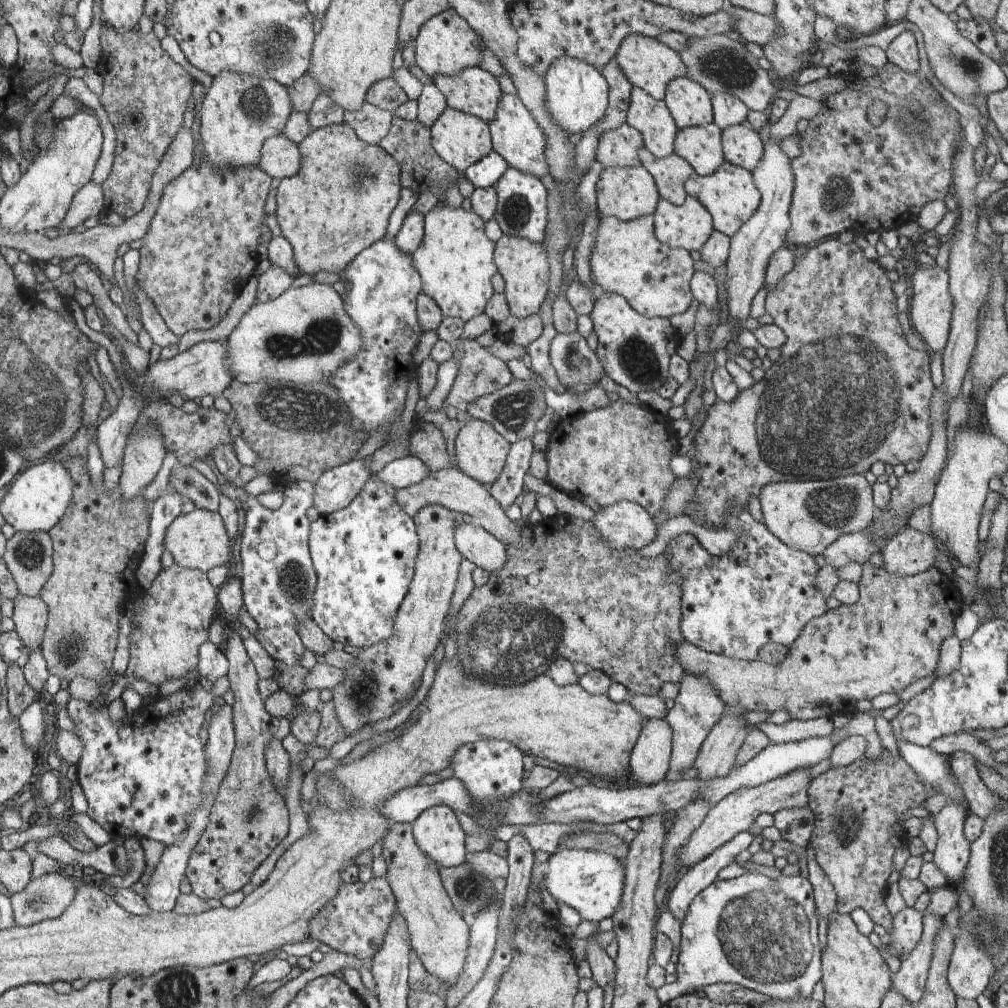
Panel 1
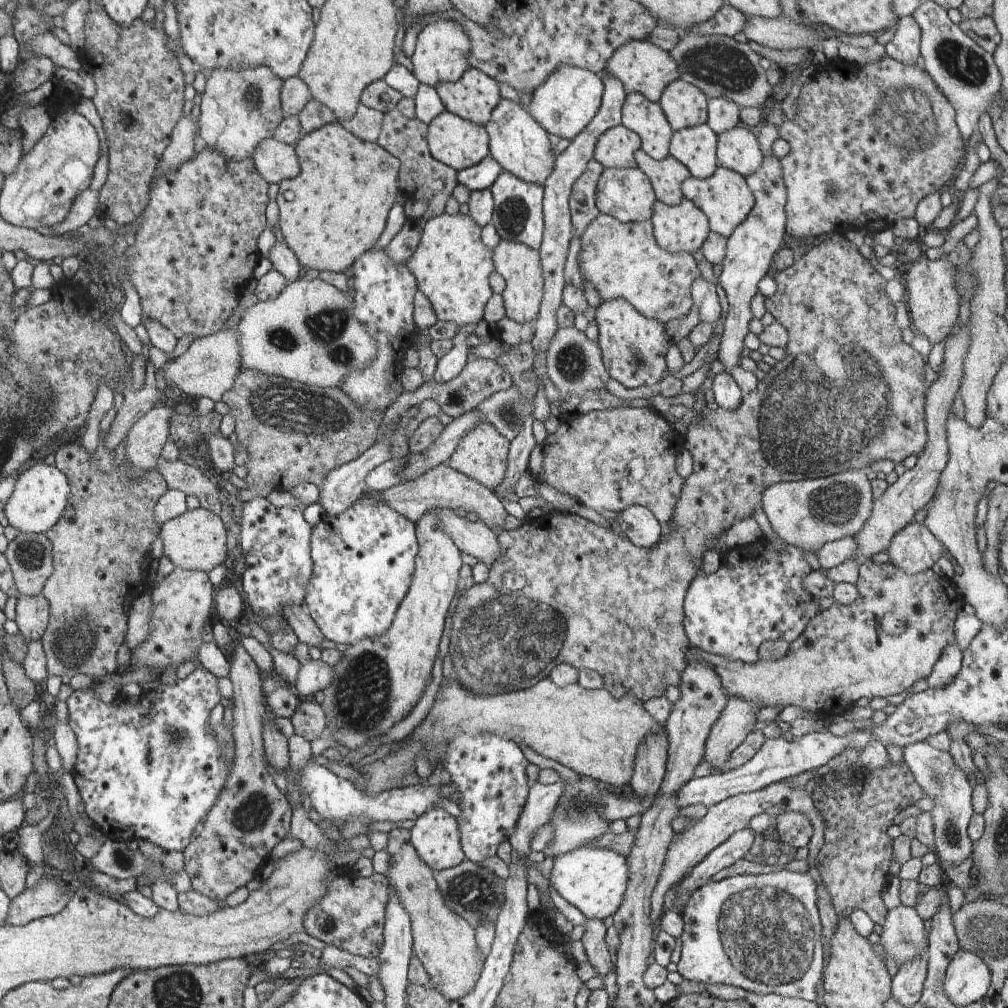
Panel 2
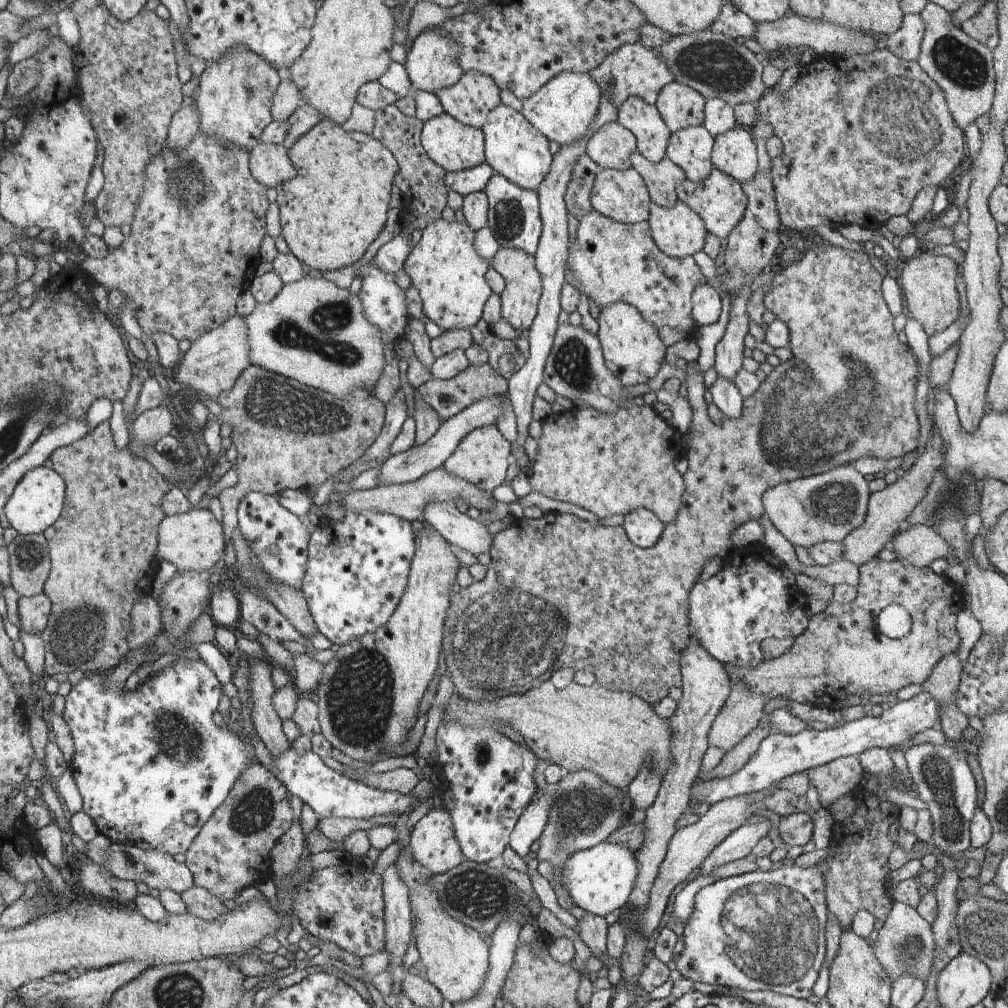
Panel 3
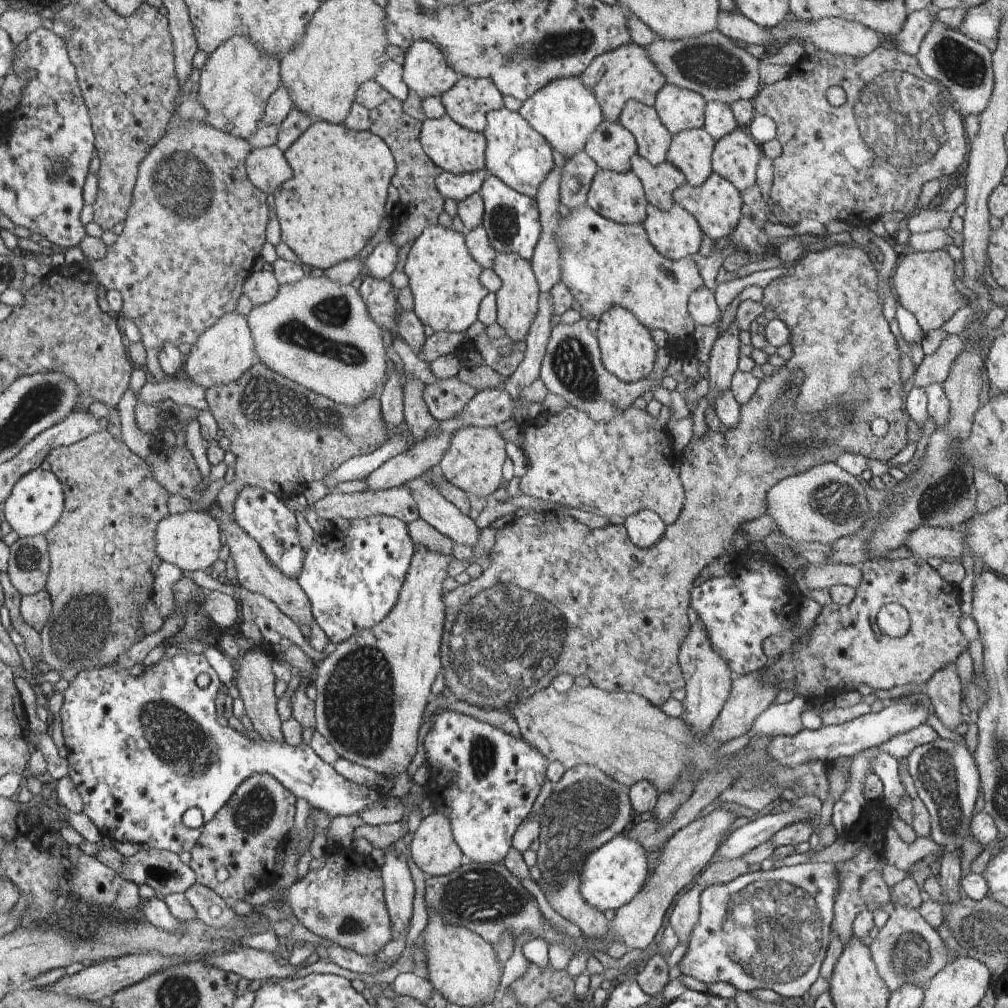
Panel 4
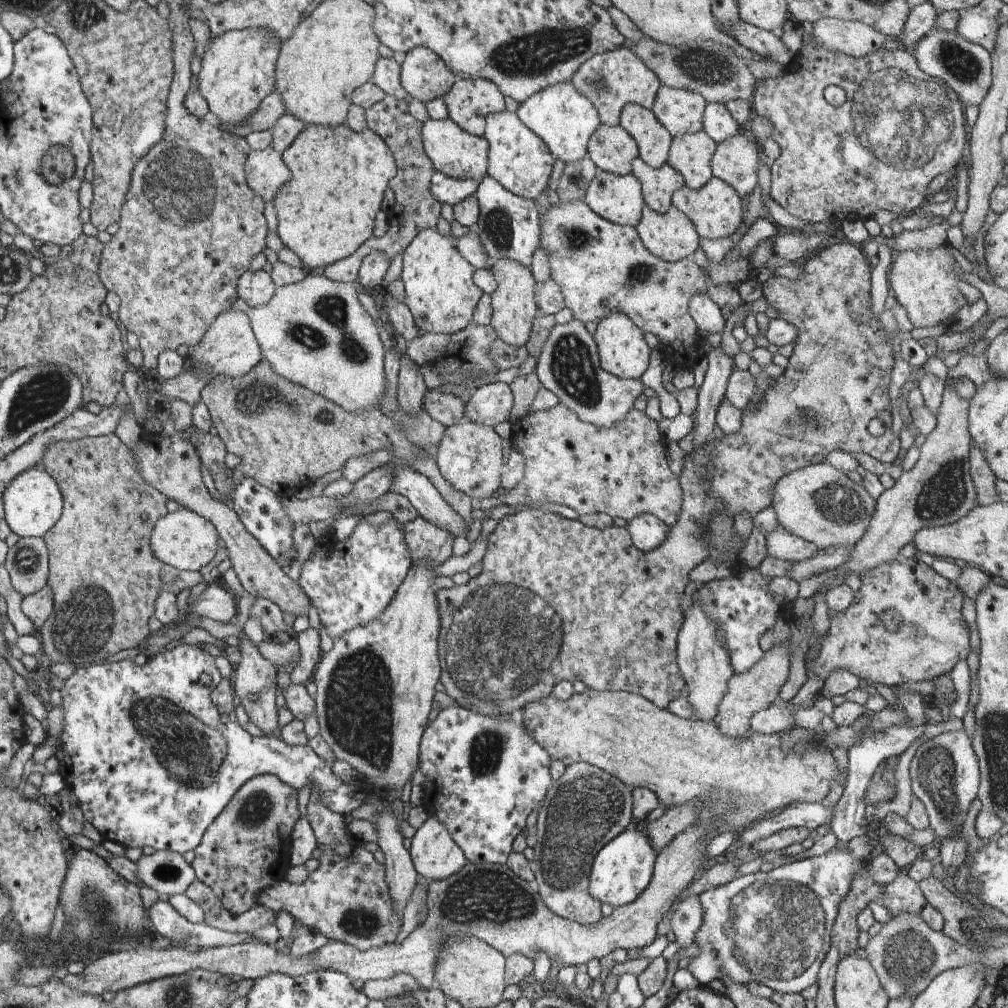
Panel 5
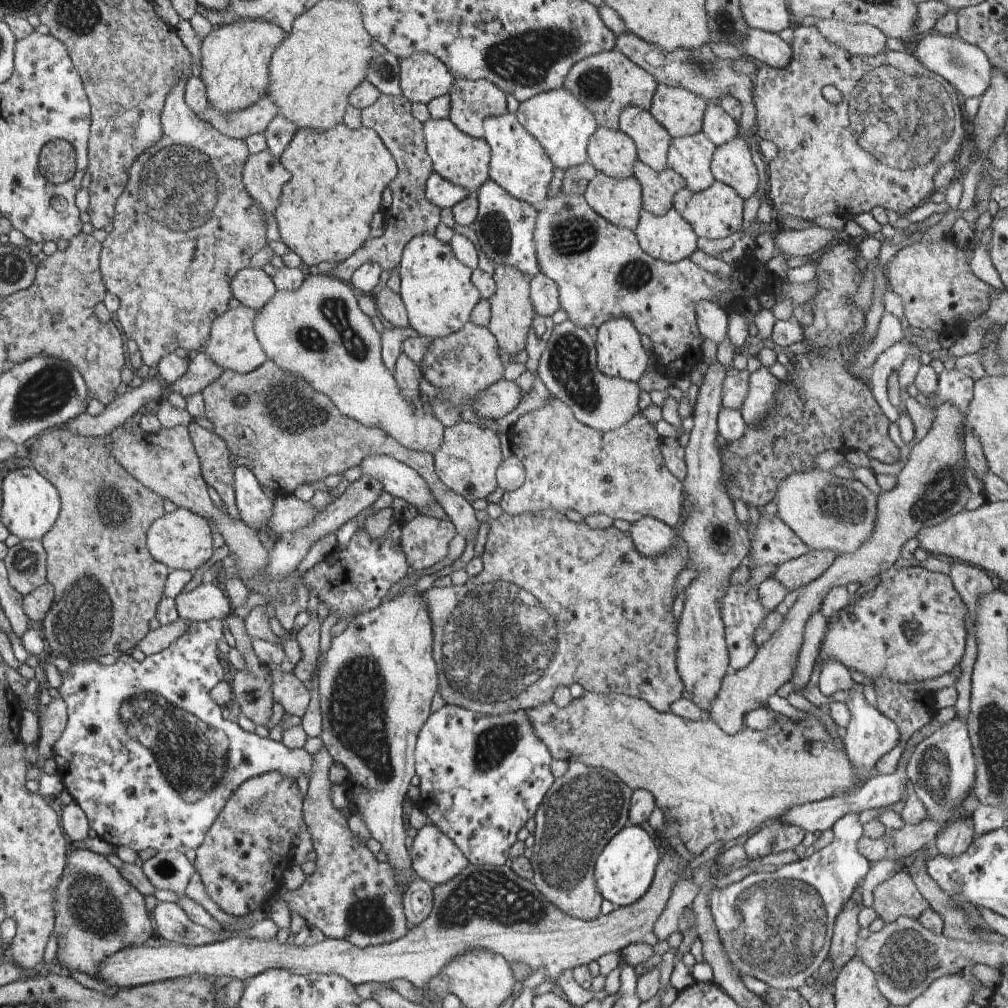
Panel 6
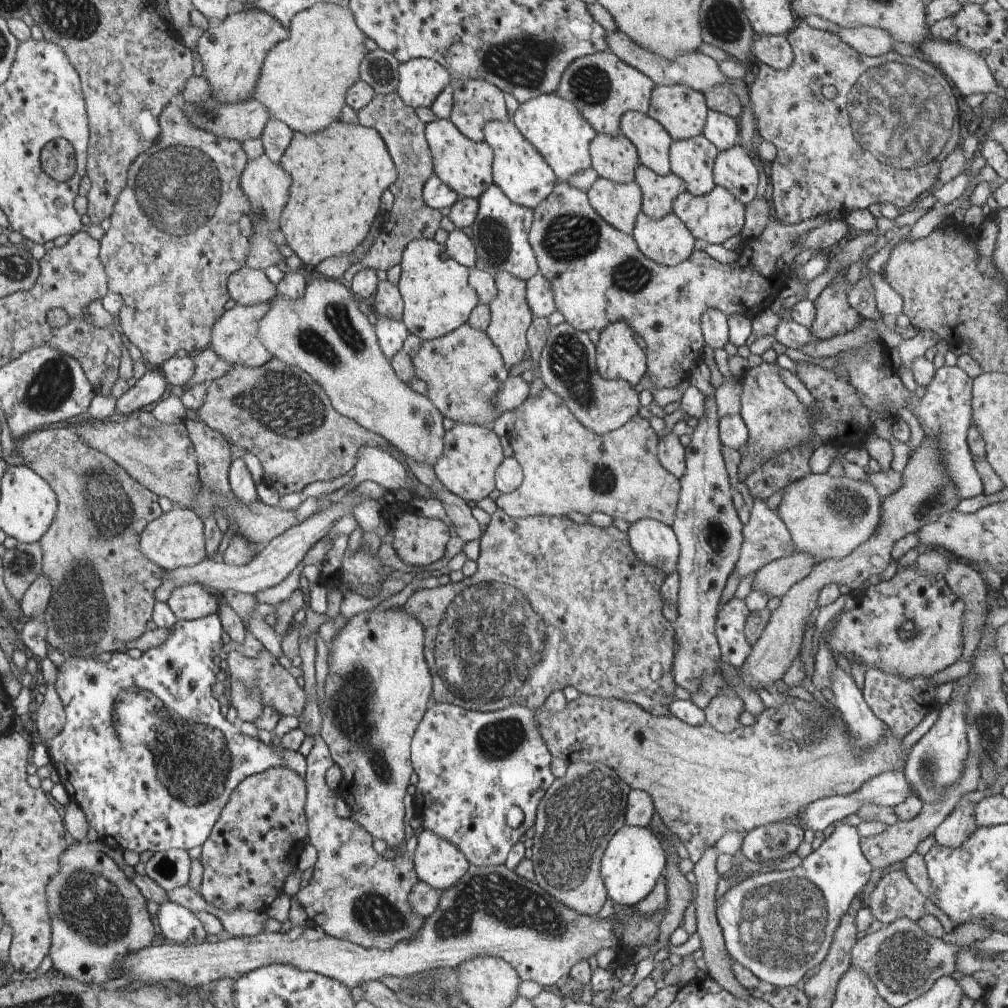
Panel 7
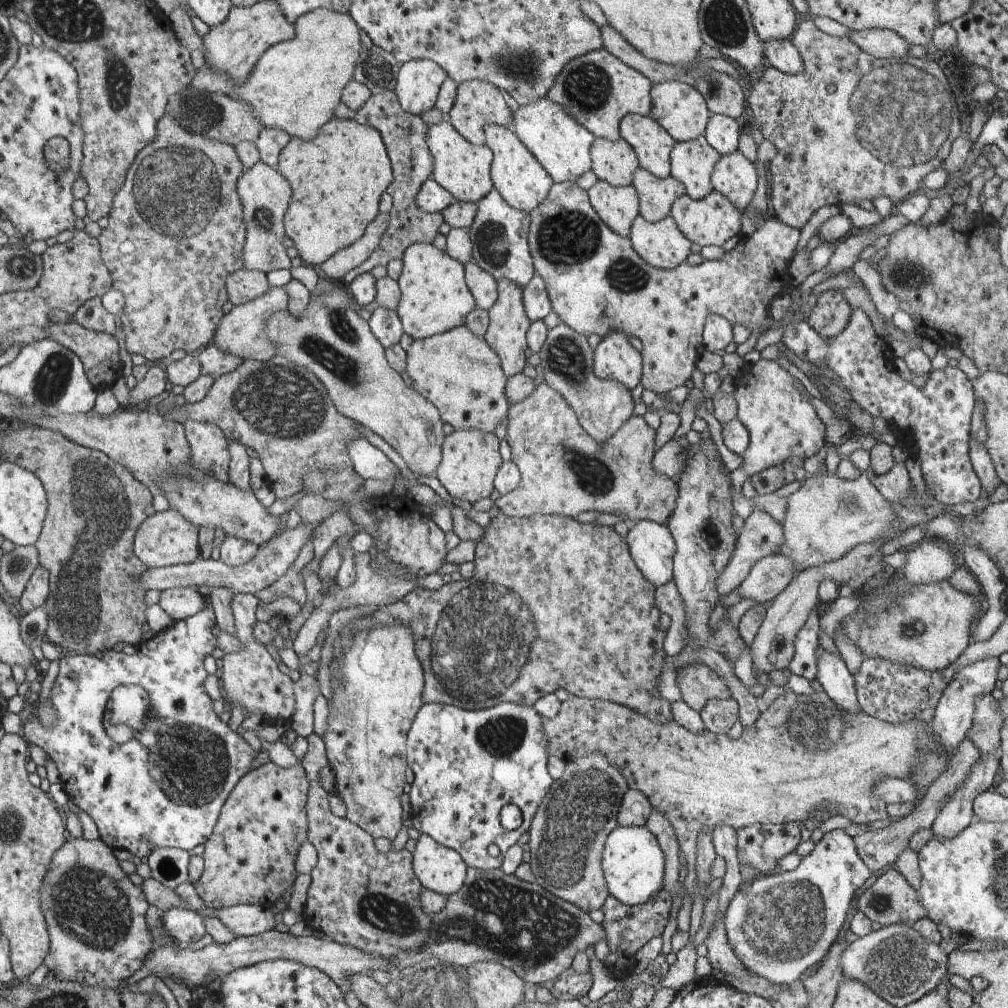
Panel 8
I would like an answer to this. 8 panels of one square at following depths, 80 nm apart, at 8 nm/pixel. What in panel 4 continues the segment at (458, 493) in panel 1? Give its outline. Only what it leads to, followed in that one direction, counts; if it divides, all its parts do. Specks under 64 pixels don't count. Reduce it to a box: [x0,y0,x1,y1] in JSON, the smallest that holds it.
[312,485,419,524]

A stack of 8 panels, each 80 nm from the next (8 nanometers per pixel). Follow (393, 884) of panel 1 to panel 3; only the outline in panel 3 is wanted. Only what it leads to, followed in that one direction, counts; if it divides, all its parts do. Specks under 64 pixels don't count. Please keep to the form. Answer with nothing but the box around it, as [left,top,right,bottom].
[394,843,490,1004]

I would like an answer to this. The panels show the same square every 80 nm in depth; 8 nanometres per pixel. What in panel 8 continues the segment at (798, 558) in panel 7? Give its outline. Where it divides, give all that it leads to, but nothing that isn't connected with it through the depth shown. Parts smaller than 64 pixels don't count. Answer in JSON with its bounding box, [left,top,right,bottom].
[741,554,799,604]

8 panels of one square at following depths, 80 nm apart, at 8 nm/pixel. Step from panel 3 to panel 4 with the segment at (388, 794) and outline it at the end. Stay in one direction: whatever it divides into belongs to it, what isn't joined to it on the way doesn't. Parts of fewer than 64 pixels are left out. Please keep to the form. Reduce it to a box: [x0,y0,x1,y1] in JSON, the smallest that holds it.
[59,650,385,855]

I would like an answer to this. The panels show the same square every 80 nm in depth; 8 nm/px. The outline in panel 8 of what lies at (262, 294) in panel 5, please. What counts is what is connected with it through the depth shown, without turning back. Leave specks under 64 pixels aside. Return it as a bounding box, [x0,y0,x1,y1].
[226,270,270,306]

